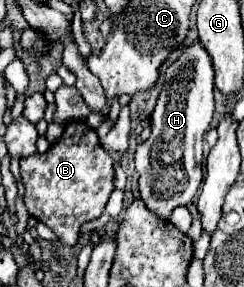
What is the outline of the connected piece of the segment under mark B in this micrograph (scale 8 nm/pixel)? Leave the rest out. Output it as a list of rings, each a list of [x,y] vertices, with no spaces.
[[[74,122],[64,128],[64,134],[52,144],[46,154],[34,154],[20,160],[20,176],[24,182],[24,204],[36,220],[44,222],[62,244],[74,246],[80,236],[80,226],[98,218],[110,192],[114,190],[112,158],[100,146],[98,134],[84,122]]]

